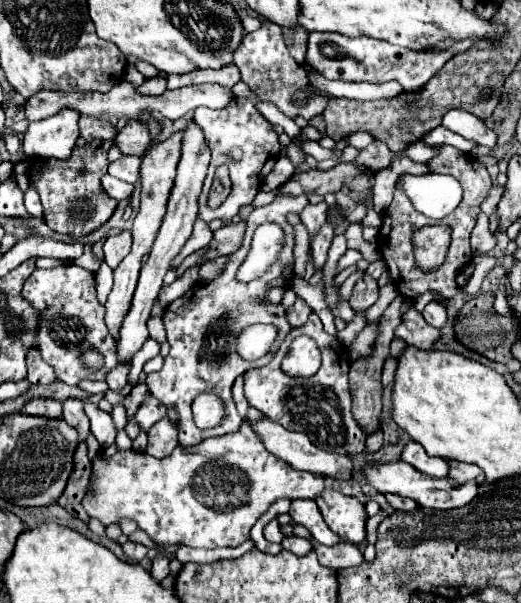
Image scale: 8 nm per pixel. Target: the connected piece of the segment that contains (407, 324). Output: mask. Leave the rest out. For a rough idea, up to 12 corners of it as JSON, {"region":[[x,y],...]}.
{"region":[[416,308],[402,314],[396,338],[430,350],[440,332]]}

